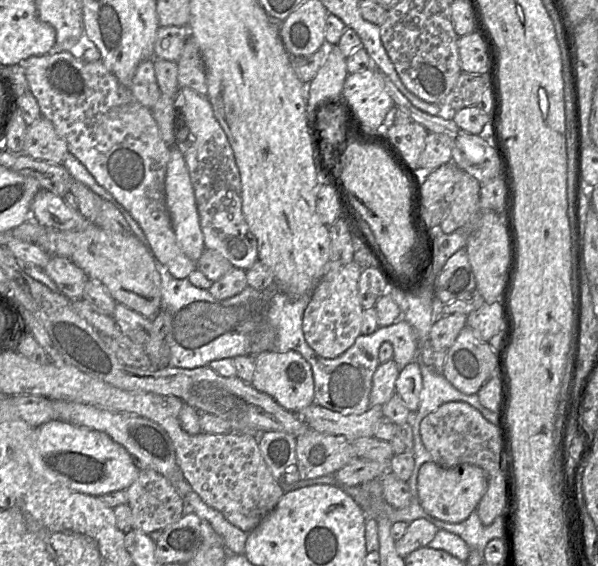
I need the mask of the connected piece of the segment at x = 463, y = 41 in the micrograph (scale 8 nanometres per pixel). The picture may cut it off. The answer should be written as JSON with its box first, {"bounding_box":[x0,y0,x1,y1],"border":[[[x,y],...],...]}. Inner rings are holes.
{"bounding_box":[458,30,488,74],"border":[[[473,30],[458,37],[459,64],[462,72],[470,74],[485,74],[488,68],[488,58],[484,43]]]}

